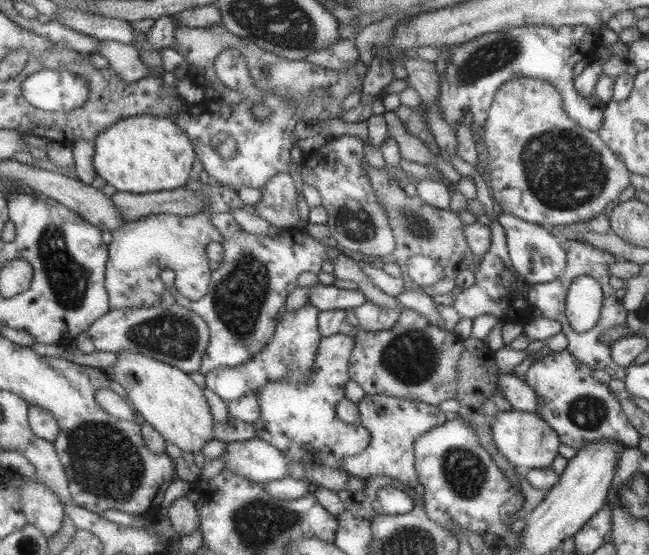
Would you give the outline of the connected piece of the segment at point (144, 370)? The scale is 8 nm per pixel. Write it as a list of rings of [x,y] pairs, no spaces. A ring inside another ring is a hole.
[[[118,351],[113,369],[116,382],[127,392],[126,399],[145,421],[162,436],[184,452],[202,451],[202,447],[214,439],[215,420],[206,401],[203,388],[190,378],[187,372],[160,362],[142,353]]]

